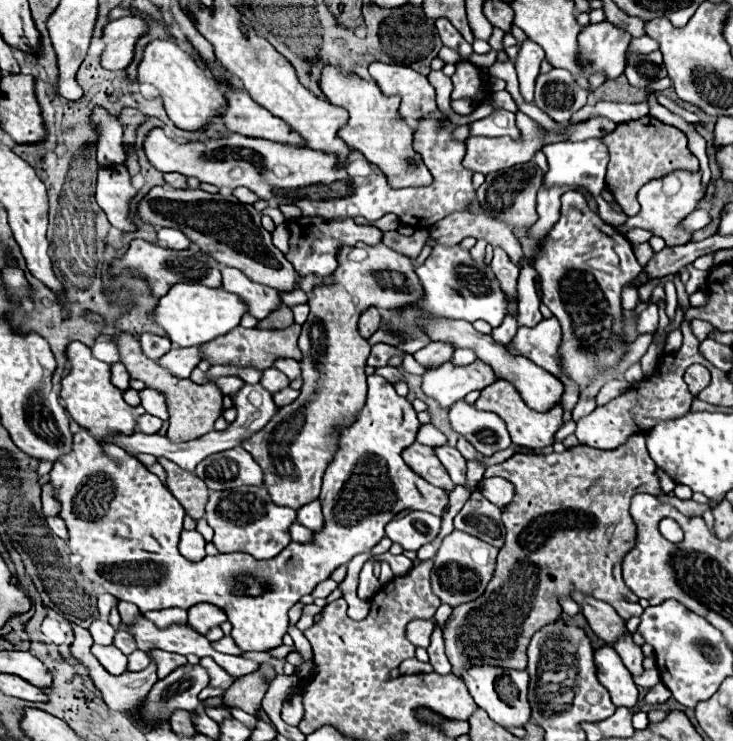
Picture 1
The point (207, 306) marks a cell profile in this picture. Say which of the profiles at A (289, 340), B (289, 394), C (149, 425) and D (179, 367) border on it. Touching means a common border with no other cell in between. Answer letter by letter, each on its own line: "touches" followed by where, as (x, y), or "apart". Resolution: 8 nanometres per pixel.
A: touches (219, 335)
B: apart
C: apart
D: touches (186, 346)

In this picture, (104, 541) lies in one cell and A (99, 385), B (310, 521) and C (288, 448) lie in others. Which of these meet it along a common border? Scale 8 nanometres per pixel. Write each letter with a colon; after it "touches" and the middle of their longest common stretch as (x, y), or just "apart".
A: touches (94, 436)
B: touches (322, 515)
C: touches (339, 436)

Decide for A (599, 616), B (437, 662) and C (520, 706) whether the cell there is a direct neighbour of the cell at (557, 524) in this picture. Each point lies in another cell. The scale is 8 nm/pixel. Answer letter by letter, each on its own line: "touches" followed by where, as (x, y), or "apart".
A: touches (602, 601)
B: touches (445, 651)
C: touches (493, 666)

